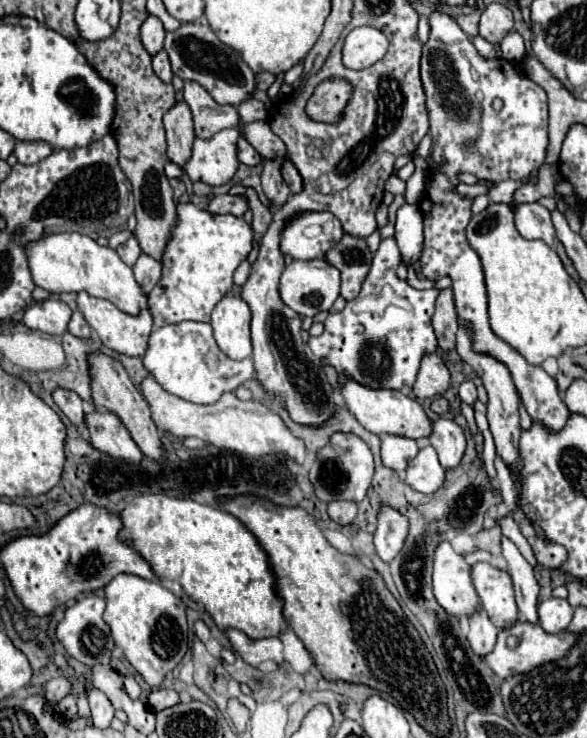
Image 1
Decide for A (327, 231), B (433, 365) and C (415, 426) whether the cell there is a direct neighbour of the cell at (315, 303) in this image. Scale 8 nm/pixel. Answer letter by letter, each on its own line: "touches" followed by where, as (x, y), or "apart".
A: touches (309, 260)
B: apart
C: apart

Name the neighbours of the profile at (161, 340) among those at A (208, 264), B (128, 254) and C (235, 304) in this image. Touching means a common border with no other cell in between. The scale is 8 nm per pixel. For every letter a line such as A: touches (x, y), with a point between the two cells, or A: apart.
A: touches (181, 322)
B: apart
C: touches (221, 349)

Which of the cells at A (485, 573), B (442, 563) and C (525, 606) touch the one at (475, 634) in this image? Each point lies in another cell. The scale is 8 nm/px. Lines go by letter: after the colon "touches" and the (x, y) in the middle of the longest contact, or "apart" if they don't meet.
A: touches (489, 617)
B: touches (472, 612)
C: apart

